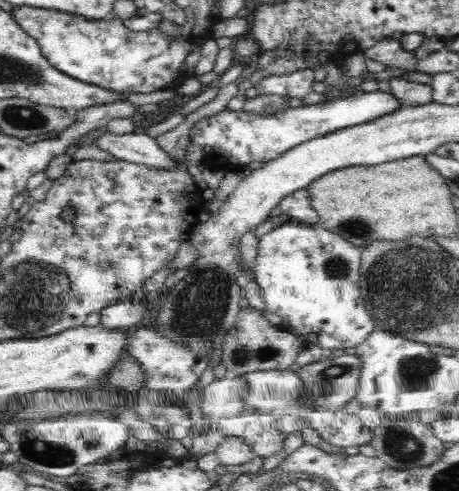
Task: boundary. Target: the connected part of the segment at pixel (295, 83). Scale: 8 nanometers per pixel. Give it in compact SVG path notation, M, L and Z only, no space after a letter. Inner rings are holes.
M305 68L289 74L271 74L260 80L254 87L259 94L278 94L283 97L302 99L306 94L313 92L311 89L314 82L313 71L311 68Z

